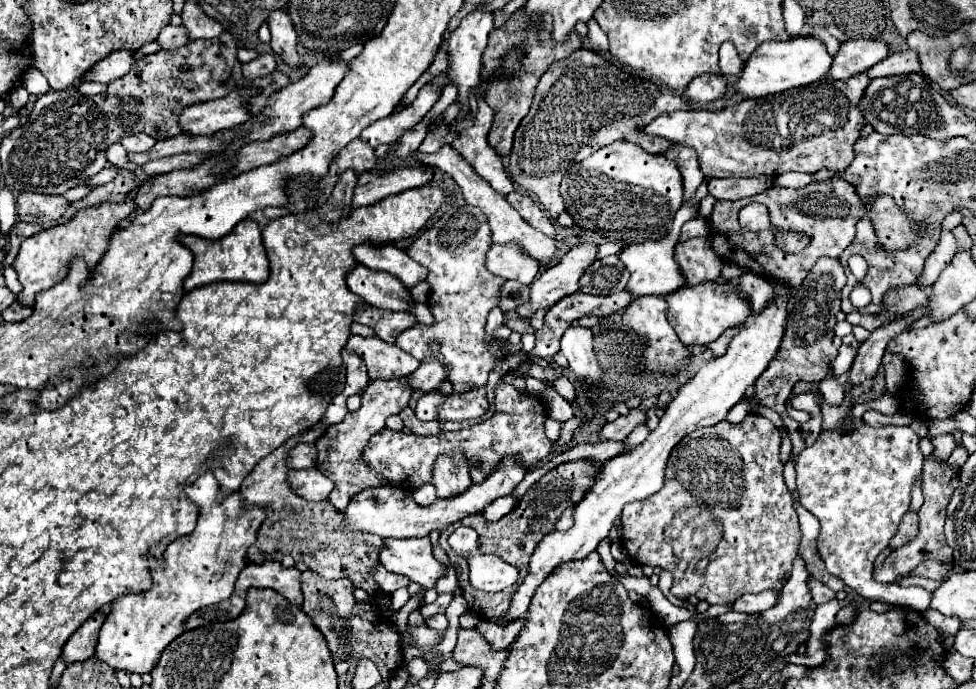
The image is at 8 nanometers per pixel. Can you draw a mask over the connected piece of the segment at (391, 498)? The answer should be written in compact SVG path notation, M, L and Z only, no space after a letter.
M503 461L501 469L491 473L491 477L487 481L483 481L485 485L473 485L471 489L467 489L467 493L461 493L459 497L451 497L451 501L435 501L429 507L417 505L413 501L411 493L407 493L405 489L391 489L391 487L365 489L365 491L357 493L351 499L351 505L345 509L347 527L363 529L363 531L375 533L379 537L397 537L397 539L427 537L433 529L445 531L449 525L461 521L463 517L481 513L483 505L489 505L491 501L513 493L513 489L523 481L525 473L527 471L523 469L523 465L519 465L519 461Z

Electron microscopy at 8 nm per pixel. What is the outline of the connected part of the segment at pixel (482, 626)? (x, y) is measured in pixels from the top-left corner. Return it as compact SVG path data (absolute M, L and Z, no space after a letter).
M483 619L477 627L483 633L483 637L489 641L489 645L497 651L497 649L507 649L515 641L515 637L523 629L523 625L525 625L525 619L519 619L519 621L515 621L515 625L501 629L501 625L495 625L495 623Z

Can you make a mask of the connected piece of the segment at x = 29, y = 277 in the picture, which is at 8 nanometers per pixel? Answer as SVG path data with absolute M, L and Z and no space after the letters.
M125 197L119 203L103 201L99 205L77 211L73 215L73 219L63 223L63 225L55 225L51 229L45 229L41 233L25 239L21 243L21 251L19 251L15 265L13 265L17 275L19 275L19 281L23 285L23 291L19 293L17 301L23 305L33 305L35 295L39 291L49 289L67 277L67 269L69 269L69 263L73 257L85 257L89 267L97 265L97 261L101 259L101 253L105 253L105 247L107 247L109 237L115 231L117 223L121 219L129 217L129 213L133 213L135 209L137 209L137 205L131 197Z

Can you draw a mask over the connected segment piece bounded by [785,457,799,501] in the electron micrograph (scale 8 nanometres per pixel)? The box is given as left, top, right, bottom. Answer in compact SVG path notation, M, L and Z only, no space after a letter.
M793 457L789 459L789 463L785 465L785 483L789 487L789 491L793 493L793 499L797 501L797 487L795 487L795 465L793 465Z

